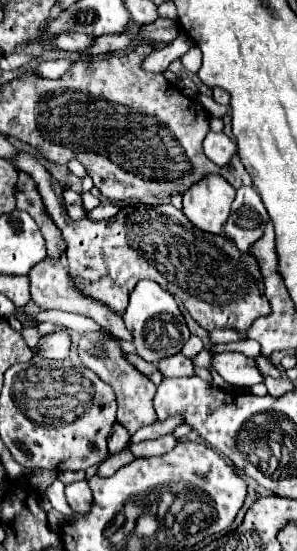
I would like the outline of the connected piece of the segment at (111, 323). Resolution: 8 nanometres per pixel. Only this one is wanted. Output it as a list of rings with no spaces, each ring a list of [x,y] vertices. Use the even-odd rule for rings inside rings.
[[[45,258],[37,266],[31,268],[29,278],[31,299],[40,308],[44,310],[67,310],[67,312],[75,312],[75,314],[87,316],[87,318],[95,320],[99,326],[103,326],[105,330],[111,330],[111,334],[115,338],[131,342],[131,332],[125,328],[121,312],[107,310],[107,306],[103,306],[103,302],[93,302],[93,298],[87,298],[81,290],[75,288],[73,278],[69,276],[69,270],[67,270],[67,260],[55,262],[55,260]]]

